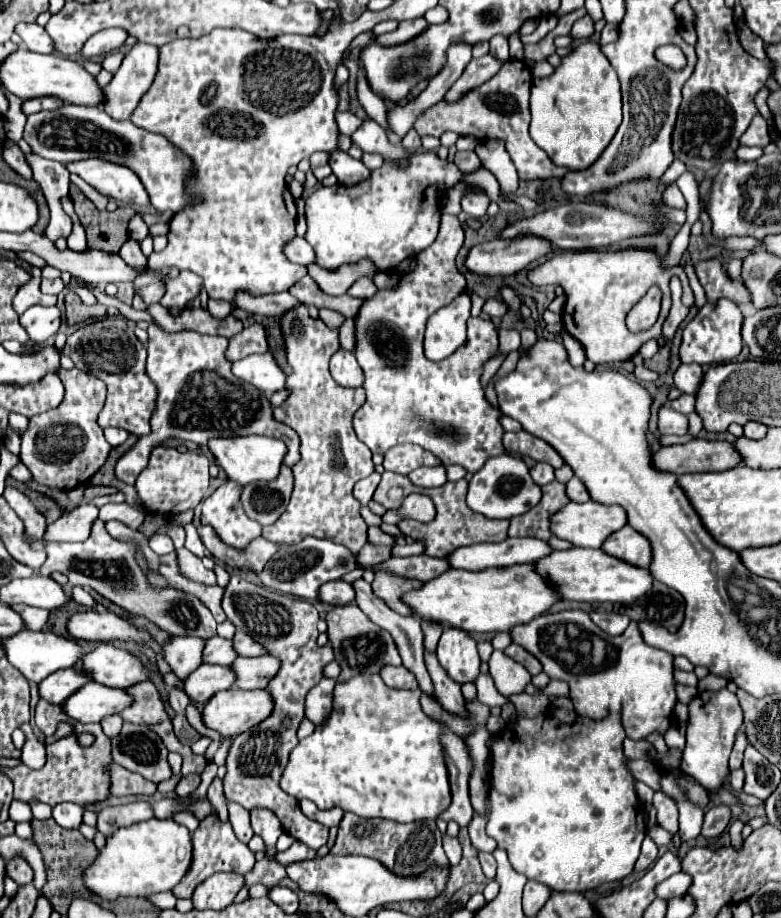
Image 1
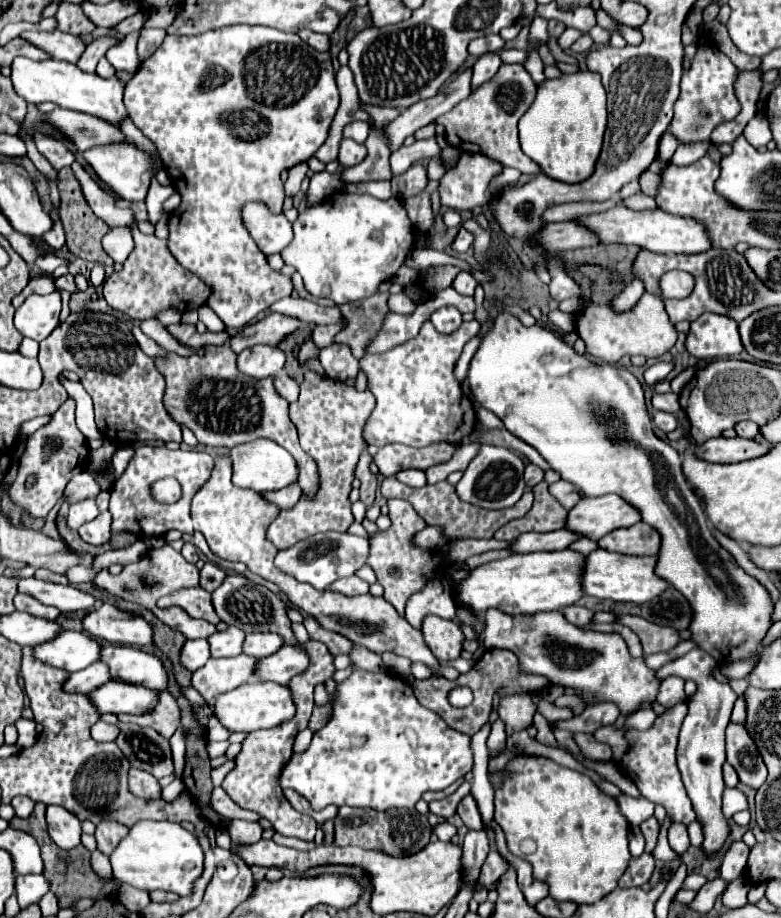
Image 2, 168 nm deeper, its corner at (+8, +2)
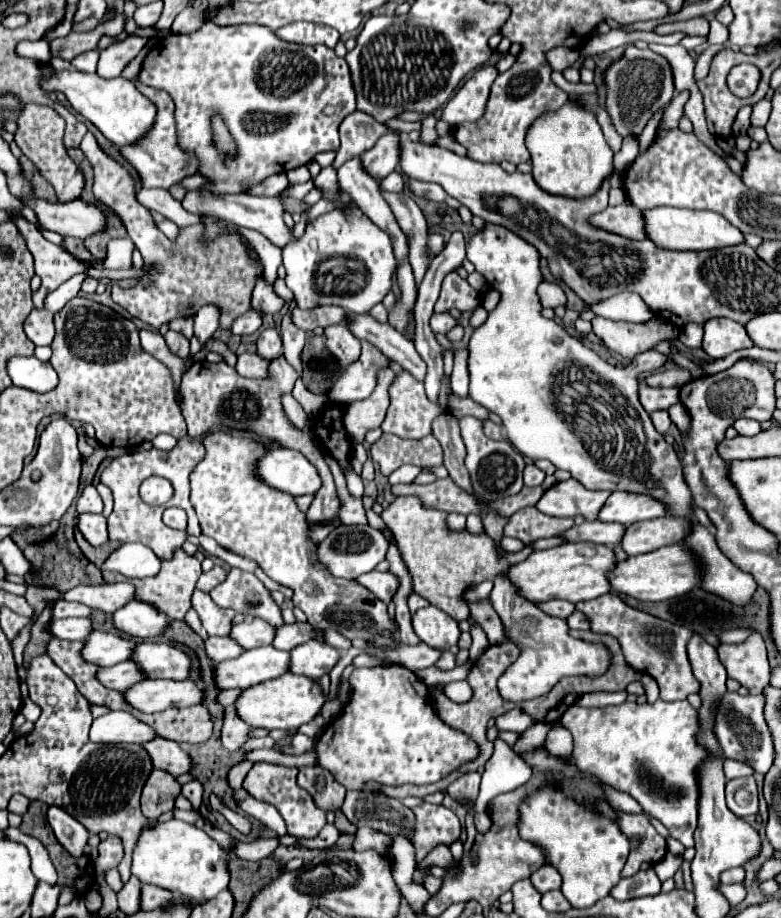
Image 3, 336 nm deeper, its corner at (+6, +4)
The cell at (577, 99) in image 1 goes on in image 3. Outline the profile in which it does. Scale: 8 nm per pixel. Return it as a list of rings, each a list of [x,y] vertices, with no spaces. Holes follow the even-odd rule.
[[[573,101],[561,107],[561,111],[551,111],[533,123],[529,129],[527,147],[533,163],[533,179],[545,193],[551,195],[569,199],[591,197],[613,173],[613,151],[605,143],[595,115],[581,111],[581,107],[577,107]]]

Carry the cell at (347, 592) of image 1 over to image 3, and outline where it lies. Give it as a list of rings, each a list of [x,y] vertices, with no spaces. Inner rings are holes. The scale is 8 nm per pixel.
[[[369,571],[365,575],[361,575],[357,579],[357,583],[361,583],[363,587],[367,587],[377,599],[381,599],[383,603],[391,603],[393,595],[399,589],[399,579],[393,573],[381,573],[381,571]]]

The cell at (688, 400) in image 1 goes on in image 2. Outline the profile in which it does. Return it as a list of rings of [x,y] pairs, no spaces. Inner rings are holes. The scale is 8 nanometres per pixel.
[[[665,393],[665,395],[653,395],[653,399],[651,399],[651,403],[653,403],[653,407],[655,409],[659,409],[659,411],[669,411],[669,413],[679,413],[681,411],[681,407],[679,407],[679,397],[675,395],[675,393]]]

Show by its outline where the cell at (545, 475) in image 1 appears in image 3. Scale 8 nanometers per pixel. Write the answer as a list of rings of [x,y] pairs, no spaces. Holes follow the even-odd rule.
[[[527,463],[527,467],[525,467],[525,485],[529,485],[529,487],[541,485],[543,479],[545,479],[545,473],[541,469],[537,469],[533,463]]]

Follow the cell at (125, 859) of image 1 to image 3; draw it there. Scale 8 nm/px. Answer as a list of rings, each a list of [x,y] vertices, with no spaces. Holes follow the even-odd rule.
[[[167,821],[157,825],[155,829],[141,831],[137,847],[133,851],[131,873],[149,885],[163,887],[171,893],[181,893],[199,901],[213,899],[219,891],[229,885],[229,869],[227,869],[229,853],[219,847],[215,839],[211,839],[203,829],[183,823],[183,821]]]

